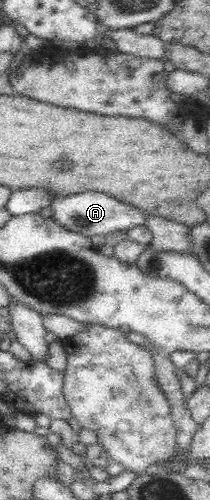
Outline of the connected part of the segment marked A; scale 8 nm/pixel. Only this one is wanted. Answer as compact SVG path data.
M85 191L64 196L61 200L55 198L48 206L51 210L51 219L66 230L80 233L88 238L94 235L108 236L114 231L126 231L129 227L145 224L146 213L122 203L103 192Z

